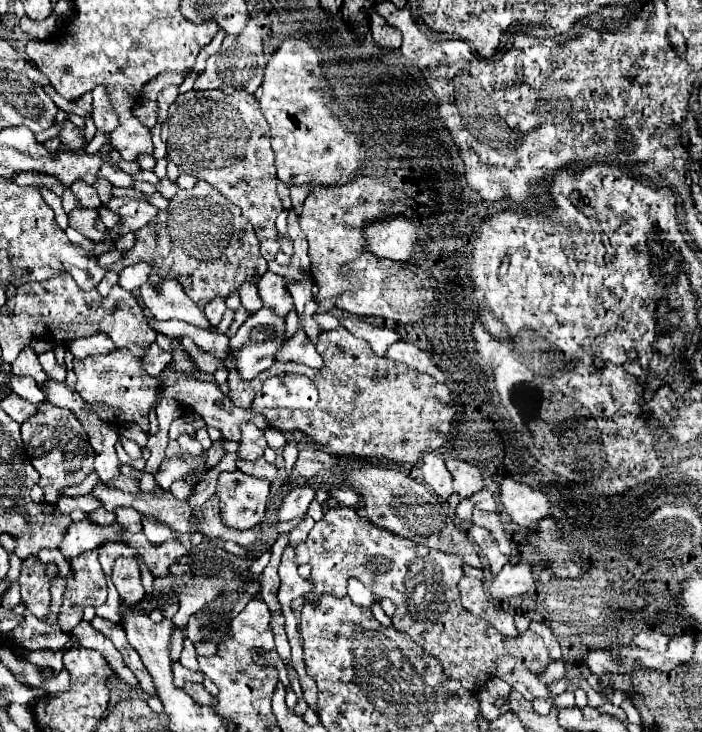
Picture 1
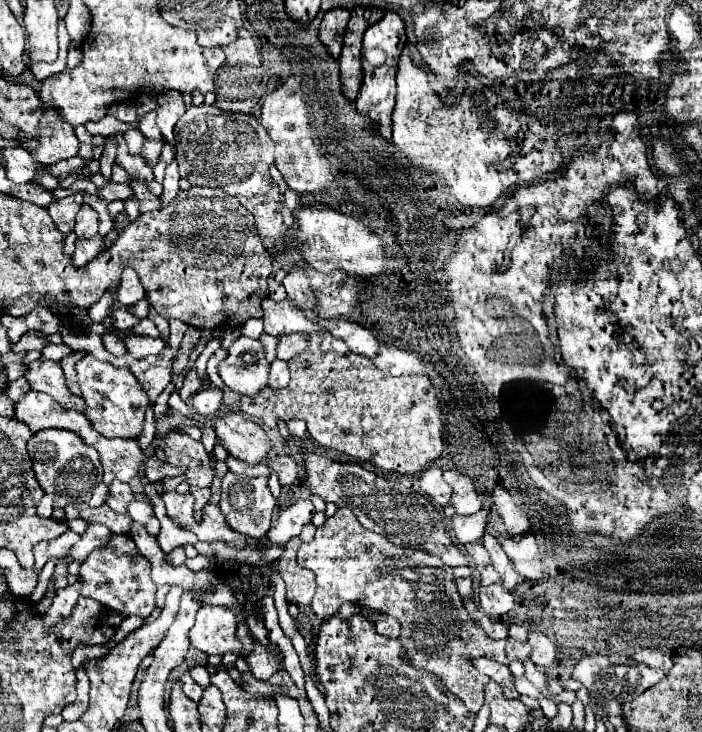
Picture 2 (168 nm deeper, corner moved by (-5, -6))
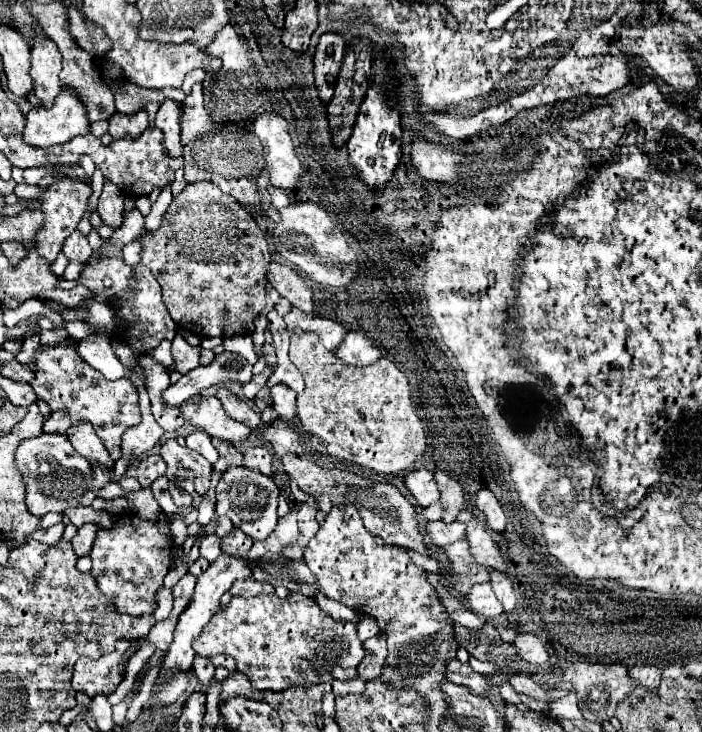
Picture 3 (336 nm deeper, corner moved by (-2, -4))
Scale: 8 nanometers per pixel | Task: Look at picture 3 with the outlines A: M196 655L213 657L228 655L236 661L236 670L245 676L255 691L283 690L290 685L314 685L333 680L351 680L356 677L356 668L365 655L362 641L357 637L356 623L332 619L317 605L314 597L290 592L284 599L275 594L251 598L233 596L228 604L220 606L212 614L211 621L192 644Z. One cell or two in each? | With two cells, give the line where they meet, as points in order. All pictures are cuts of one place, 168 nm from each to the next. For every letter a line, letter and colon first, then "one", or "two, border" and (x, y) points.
A: one

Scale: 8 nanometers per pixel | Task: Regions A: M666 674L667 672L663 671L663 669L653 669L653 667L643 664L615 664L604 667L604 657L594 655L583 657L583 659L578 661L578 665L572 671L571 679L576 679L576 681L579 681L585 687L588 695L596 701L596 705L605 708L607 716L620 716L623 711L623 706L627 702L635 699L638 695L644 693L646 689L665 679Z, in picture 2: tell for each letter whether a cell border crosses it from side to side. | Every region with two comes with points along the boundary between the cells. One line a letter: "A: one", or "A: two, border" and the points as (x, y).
A: one

